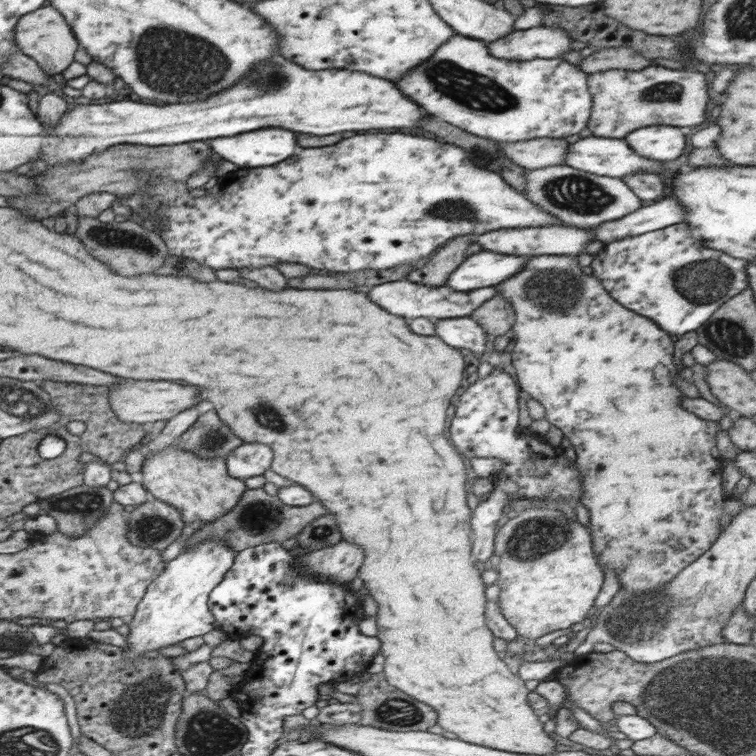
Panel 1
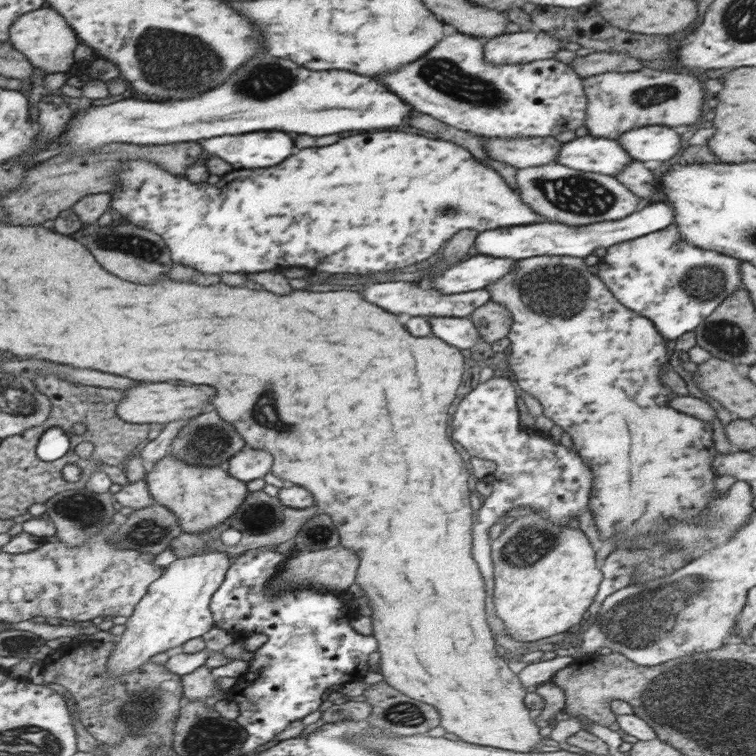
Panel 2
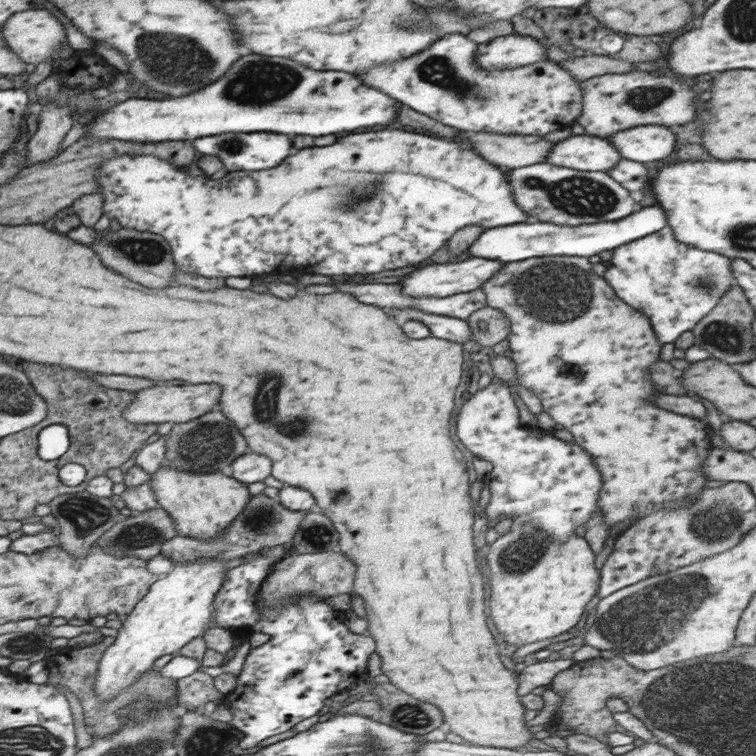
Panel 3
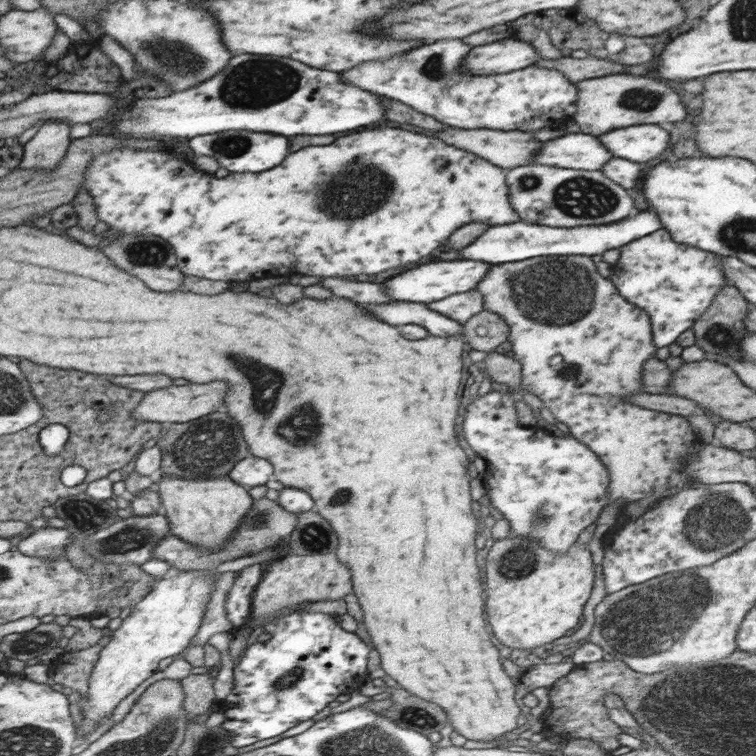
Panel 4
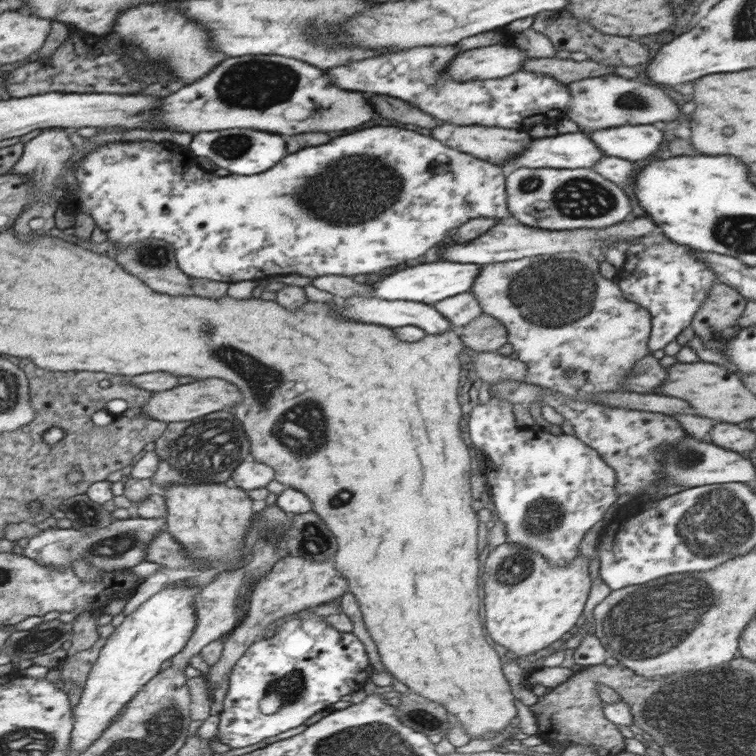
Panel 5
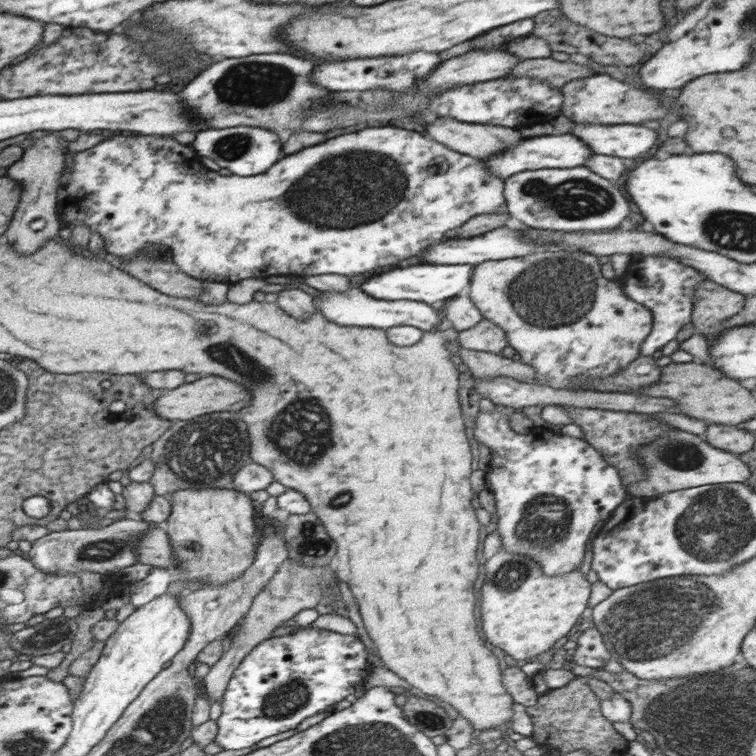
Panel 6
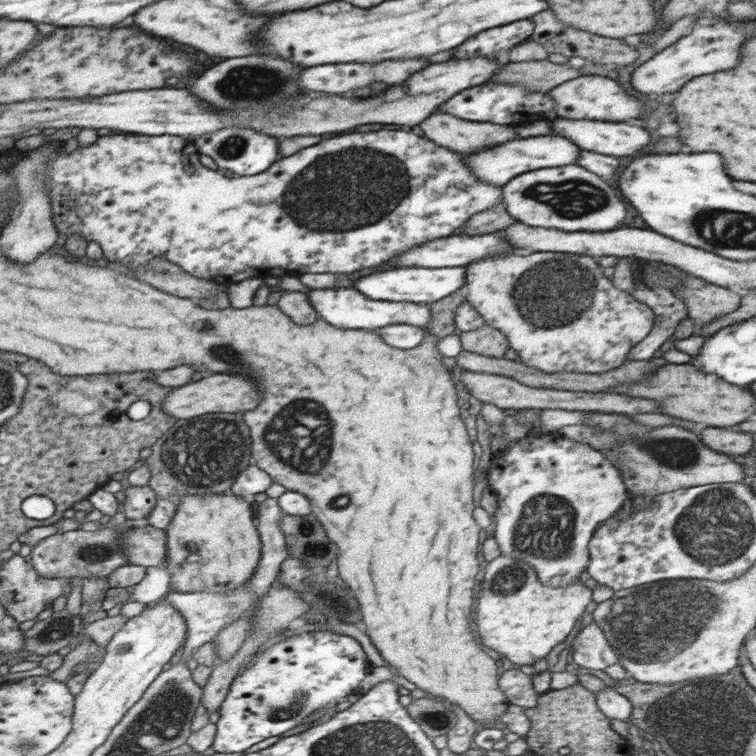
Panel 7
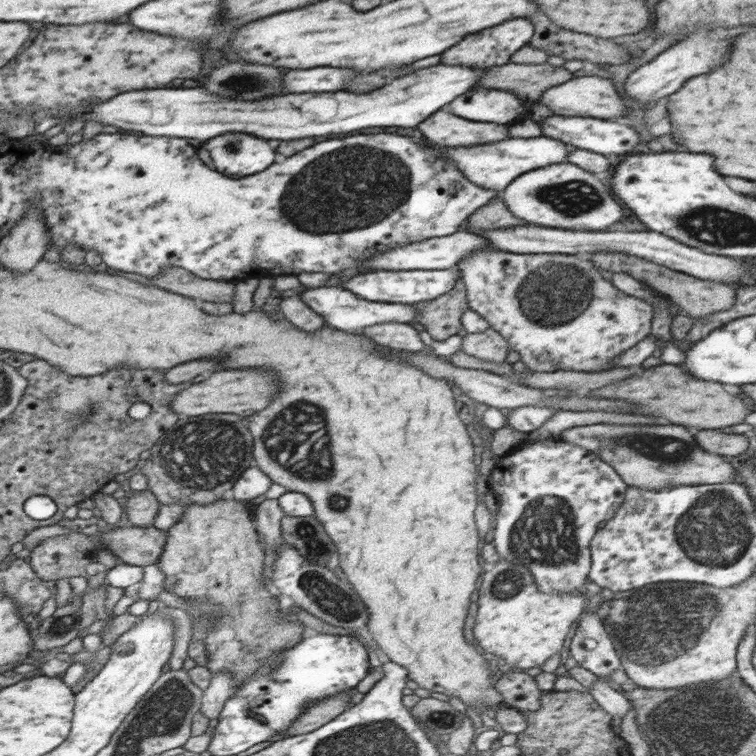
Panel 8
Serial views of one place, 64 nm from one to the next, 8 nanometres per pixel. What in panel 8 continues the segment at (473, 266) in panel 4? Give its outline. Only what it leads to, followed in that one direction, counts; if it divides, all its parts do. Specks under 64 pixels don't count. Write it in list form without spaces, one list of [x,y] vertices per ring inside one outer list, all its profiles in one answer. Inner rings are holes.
[[[458,268],[444,270],[384,270],[384,272],[370,272],[370,274],[360,274],[344,282],[346,290],[352,290],[360,298],[369,301],[402,303],[417,305],[418,302],[425,302],[439,298],[442,294],[450,292],[454,284],[461,280]]]

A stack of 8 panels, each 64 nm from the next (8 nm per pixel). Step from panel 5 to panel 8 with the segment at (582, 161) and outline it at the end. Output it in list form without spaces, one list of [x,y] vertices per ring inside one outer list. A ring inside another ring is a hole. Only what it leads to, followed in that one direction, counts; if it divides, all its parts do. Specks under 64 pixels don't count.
[[[513,138],[484,146],[462,146],[462,148],[438,148],[444,153],[444,159],[450,159],[466,178],[472,183],[487,190],[494,190],[498,194],[505,190],[506,186],[525,172],[536,170],[550,164],[562,164],[568,162],[568,144],[554,140],[554,138]]]

